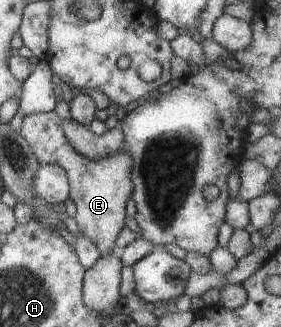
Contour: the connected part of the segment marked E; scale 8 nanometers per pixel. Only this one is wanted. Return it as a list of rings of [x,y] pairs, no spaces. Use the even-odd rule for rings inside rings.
[[[55,113],[25,115],[21,136],[29,143],[41,165],[59,165],[67,173],[70,182],[70,198],[77,208],[75,222],[80,234],[89,238],[104,257],[116,247],[115,241],[125,226],[125,207],[132,195],[132,158],[127,150],[110,157],[90,161],[81,156],[68,141],[62,129],[63,119]]]

